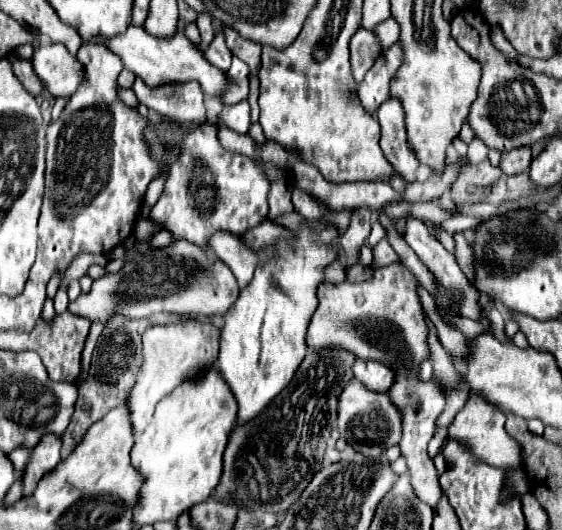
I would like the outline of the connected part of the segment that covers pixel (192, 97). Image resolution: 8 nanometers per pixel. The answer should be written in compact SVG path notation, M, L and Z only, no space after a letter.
M135 78L133 92L141 104L173 122L181 124L205 122L203 92L197 82L163 84L157 88L149 88L141 78Z

